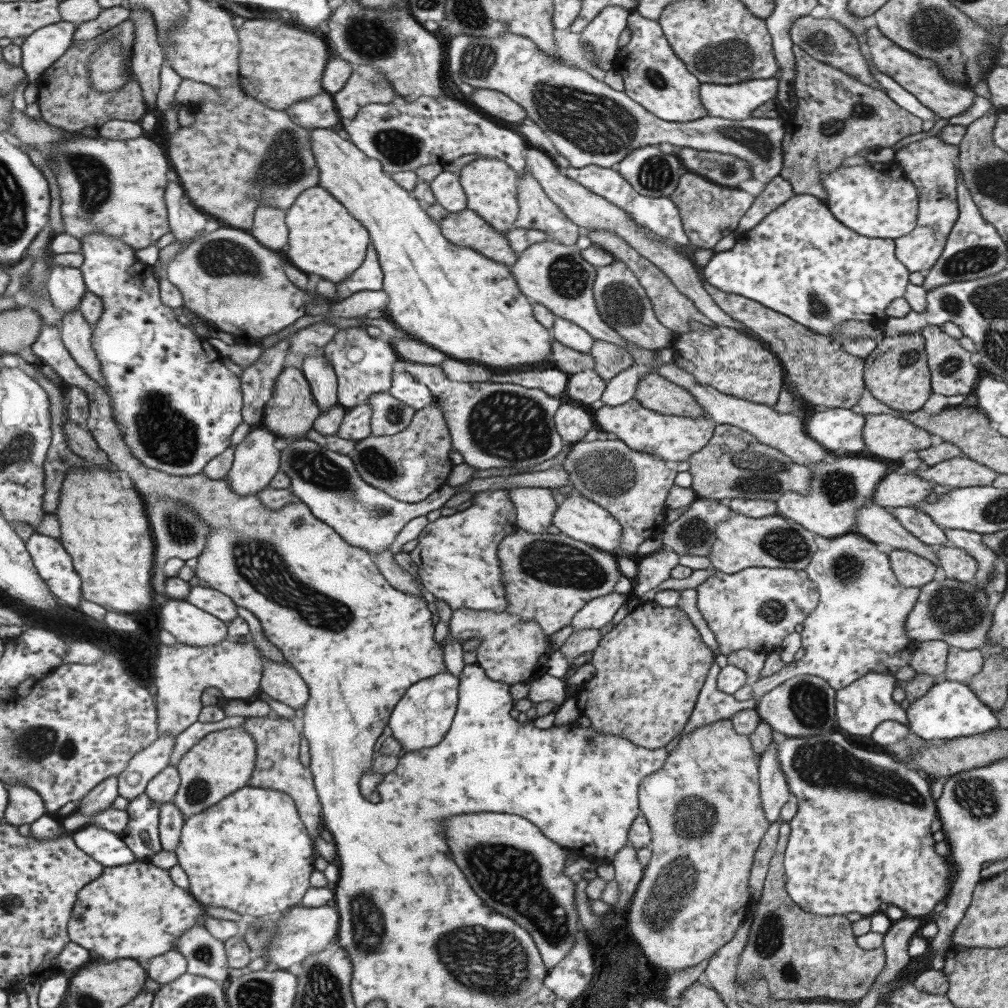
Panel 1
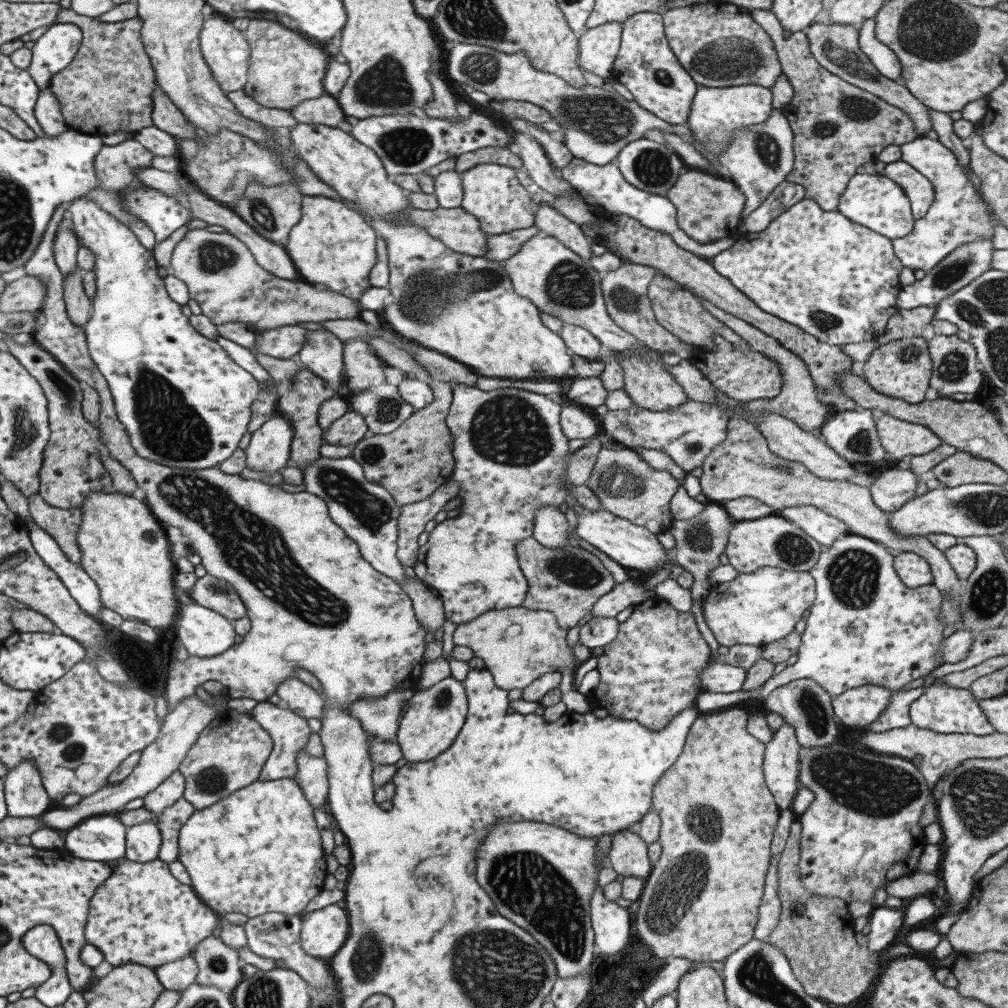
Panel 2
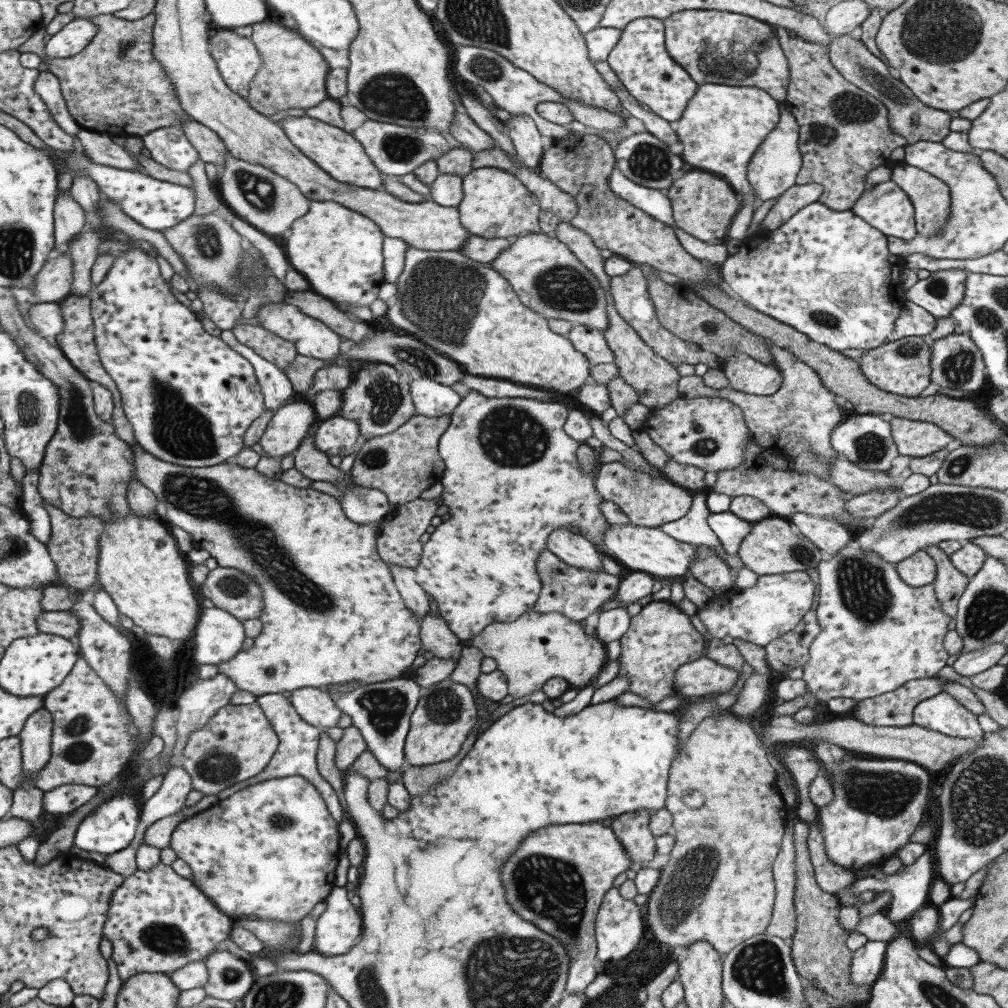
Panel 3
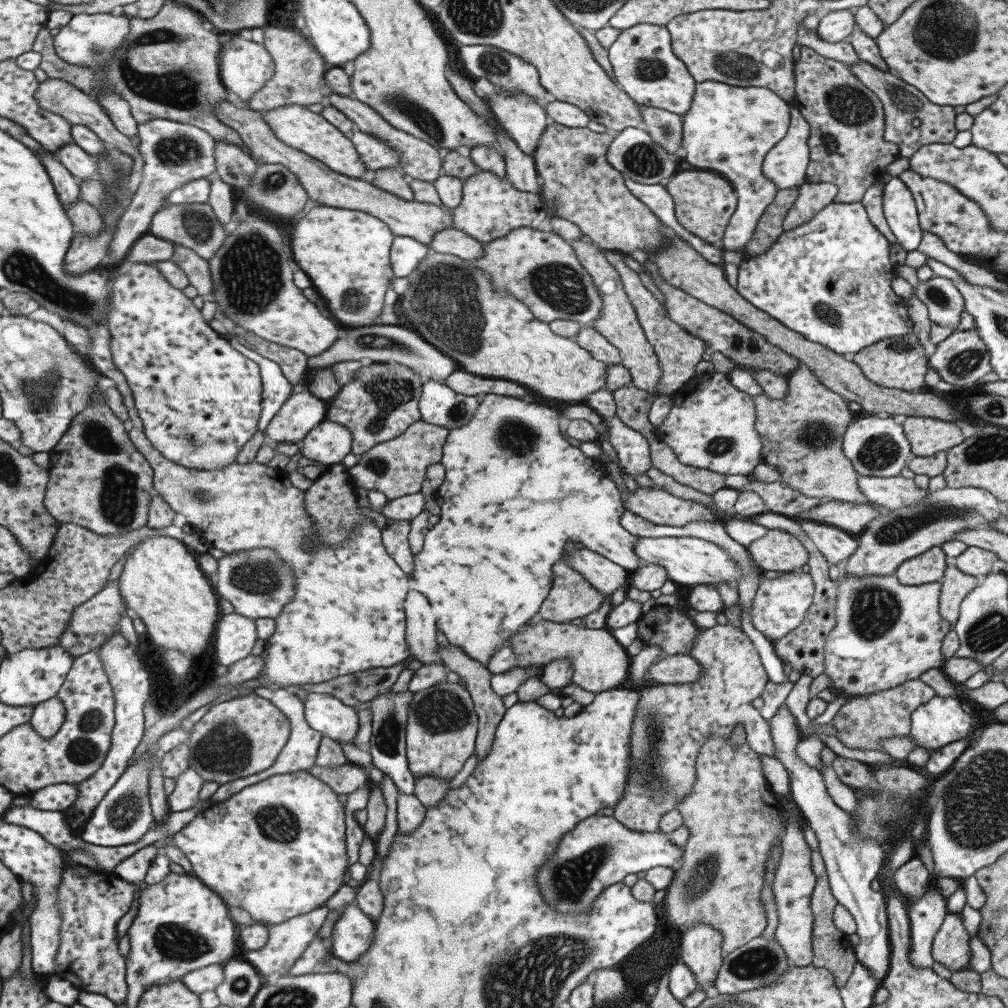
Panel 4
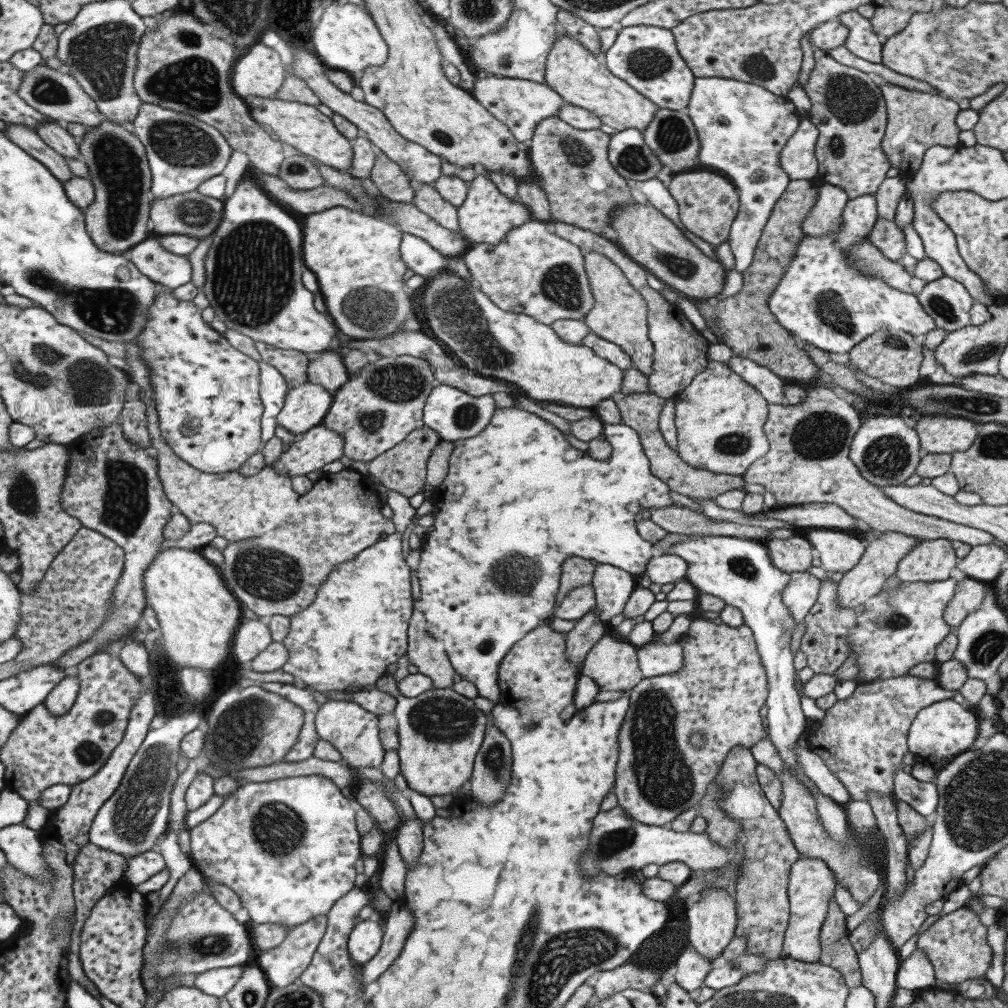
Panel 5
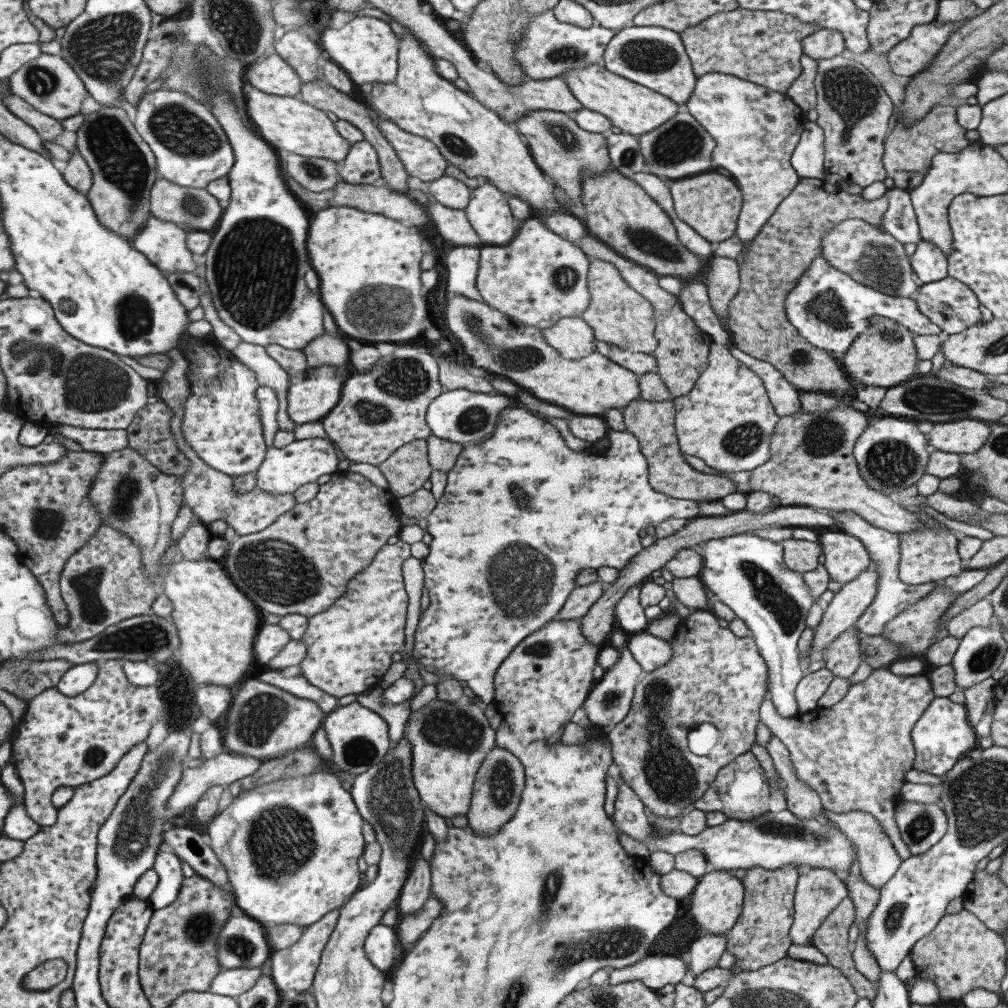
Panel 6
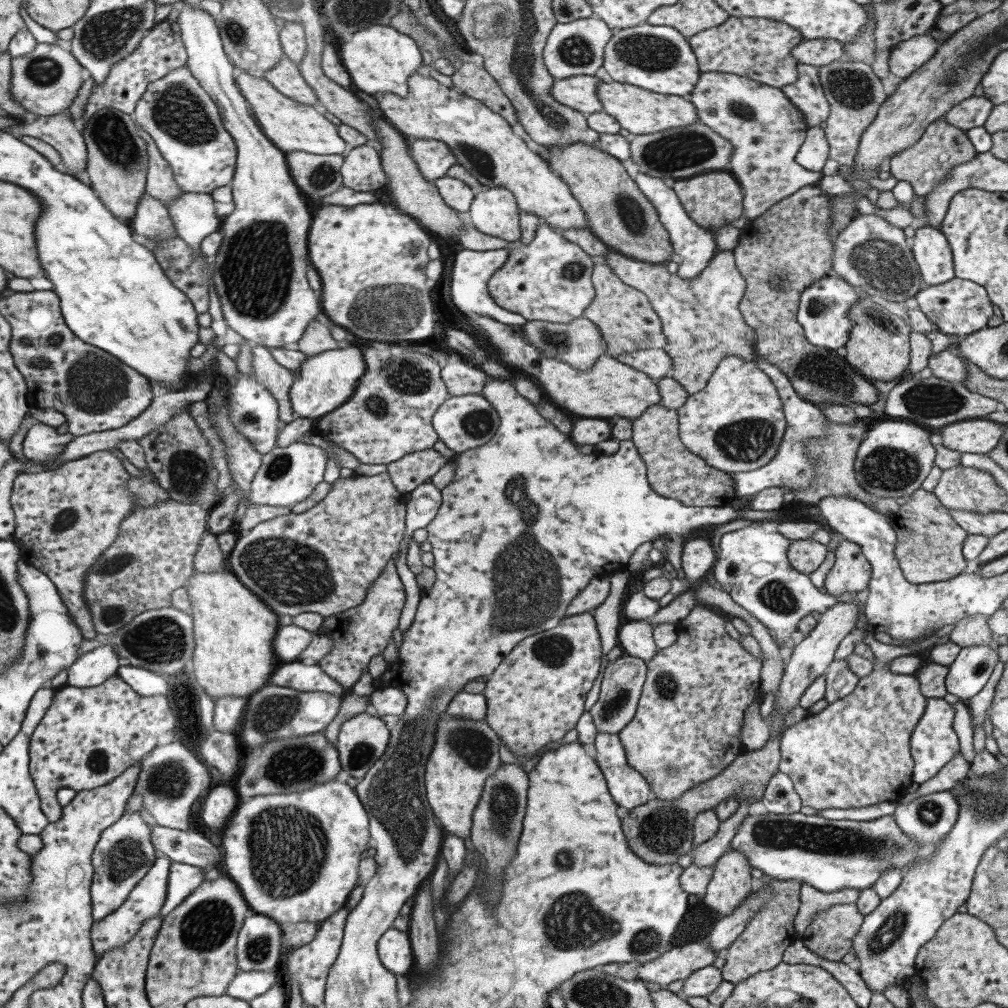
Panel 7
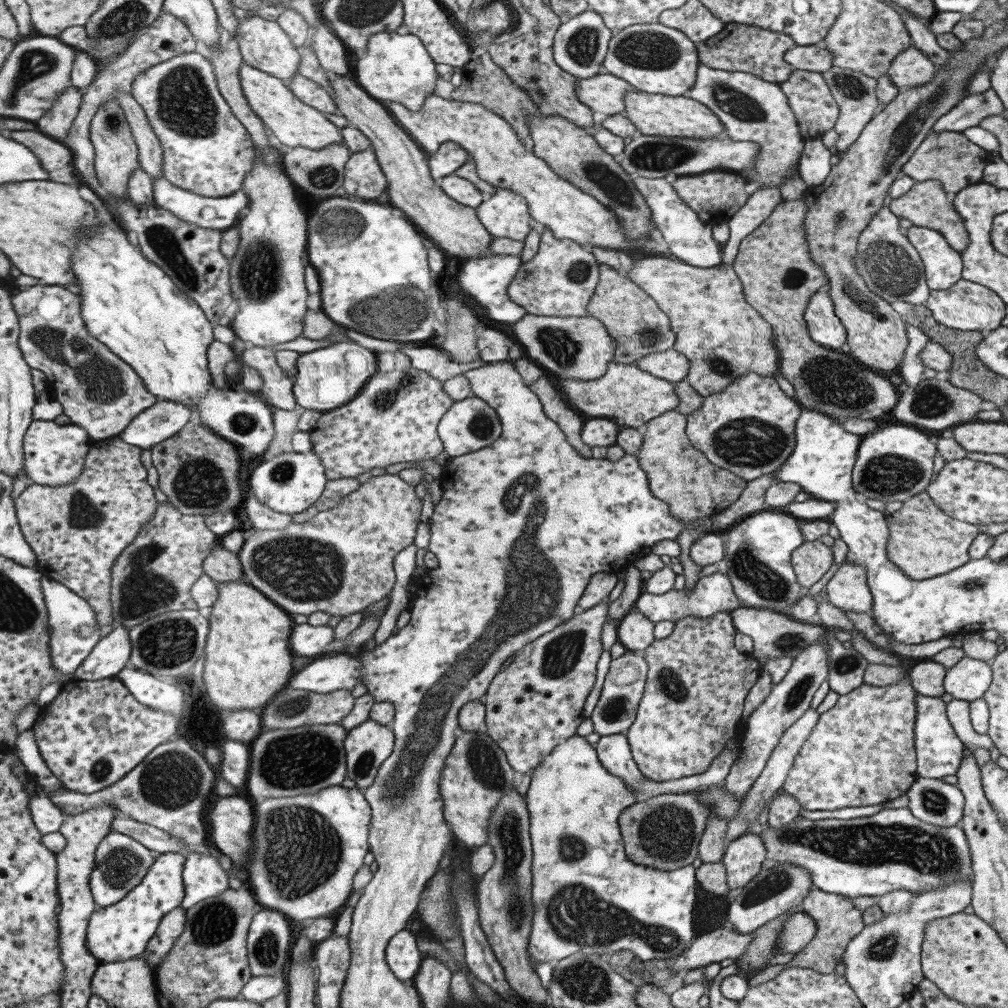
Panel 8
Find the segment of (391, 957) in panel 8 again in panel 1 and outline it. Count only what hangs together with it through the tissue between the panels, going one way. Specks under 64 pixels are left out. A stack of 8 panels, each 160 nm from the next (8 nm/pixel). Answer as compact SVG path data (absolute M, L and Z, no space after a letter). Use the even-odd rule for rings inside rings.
M335 904L317 908L298 905L278 916L281 918L278 919L278 936L272 940L270 952L266 954L268 963L276 964L277 970L287 970L289 966L305 962L312 954L323 952L339 938L341 919L339 908Z

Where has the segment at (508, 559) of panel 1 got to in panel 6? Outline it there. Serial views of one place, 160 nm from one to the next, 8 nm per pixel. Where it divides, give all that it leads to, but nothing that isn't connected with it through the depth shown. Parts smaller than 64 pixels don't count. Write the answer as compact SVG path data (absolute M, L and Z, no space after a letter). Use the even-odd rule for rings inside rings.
M599 580L576 586L565 600L556 620L571 620L581 618L589 607L602 595L604 585Z

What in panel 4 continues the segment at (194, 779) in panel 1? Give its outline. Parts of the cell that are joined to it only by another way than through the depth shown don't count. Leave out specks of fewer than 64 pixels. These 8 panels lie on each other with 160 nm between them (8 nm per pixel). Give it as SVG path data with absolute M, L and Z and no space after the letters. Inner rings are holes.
M255 691L228 701L220 702L210 708L208 714L200 720L190 733L190 761L193 770L197 770L206 781L217 781L222 785L268 771L289 742L292 734L292 722L272 700L259 696Z

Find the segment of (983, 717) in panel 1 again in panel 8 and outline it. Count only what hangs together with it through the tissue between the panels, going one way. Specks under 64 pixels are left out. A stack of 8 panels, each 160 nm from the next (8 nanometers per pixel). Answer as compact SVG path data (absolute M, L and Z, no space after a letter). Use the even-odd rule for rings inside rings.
M916 694L914 720L914 751L916 775L930 779L956 774L962 758L963 744L957 738L946 717L946 703L940 697L927 697Z

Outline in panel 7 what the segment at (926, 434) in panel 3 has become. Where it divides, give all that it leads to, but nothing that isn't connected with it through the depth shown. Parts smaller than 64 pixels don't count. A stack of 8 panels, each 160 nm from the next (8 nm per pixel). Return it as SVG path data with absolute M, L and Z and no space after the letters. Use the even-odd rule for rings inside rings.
M965 419L941 427L941 444L960 453L986 454L1003 434L1001 424L981 419Z

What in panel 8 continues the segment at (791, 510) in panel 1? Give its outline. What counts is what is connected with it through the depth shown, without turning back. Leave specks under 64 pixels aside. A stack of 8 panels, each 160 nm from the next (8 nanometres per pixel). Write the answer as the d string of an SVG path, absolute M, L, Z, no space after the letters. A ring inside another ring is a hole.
M843 560L824 588L828 602L839 610L868 614L871 611L872 596L863 567Z

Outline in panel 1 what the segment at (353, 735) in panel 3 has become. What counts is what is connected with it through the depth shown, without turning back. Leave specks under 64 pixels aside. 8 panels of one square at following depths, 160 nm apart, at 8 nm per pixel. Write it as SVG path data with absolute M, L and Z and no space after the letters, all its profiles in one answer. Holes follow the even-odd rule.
M273 713L263 717L244 718L244 723L239 727L246 728L256 738L258 744L258 764L249 786L277 789L289 793L296 800L301 818L314 838L317 856L323 857L329 863L337 863L339 859L337 846L331 842L325 842L319 834L319 824L323 820L324 808L322 802L319 802L315 777L310 766L303 766L299 758L303 732L297 732L297 728L293 726L290 719L277 717Z

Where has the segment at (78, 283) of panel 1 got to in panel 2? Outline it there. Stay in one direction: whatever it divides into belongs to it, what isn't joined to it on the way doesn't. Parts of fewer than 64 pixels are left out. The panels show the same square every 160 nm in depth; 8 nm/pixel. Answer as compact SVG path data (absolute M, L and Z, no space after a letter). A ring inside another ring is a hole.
M71 221L59 225L54 252L58 268L68 277L78 267L79 249L82 247Z

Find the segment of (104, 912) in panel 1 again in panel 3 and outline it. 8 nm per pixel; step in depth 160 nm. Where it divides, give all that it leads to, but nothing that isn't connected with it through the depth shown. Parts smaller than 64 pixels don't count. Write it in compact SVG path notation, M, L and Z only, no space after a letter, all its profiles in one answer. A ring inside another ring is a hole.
M161 862L152 870L138 869L135 874L126 877L112 899L110 920L106 924L104 936L113 944L112 957L122 983L127 983L137 974L170 975L192 962L205 961L219 948L223 940L227 940L233 929L231 915L224 913L192 879L181 876L172 865Z

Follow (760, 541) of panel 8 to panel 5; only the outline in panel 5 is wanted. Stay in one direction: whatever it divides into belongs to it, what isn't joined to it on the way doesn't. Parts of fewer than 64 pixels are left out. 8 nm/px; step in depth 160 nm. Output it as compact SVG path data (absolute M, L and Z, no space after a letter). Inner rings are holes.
M697 535L687 538L674 544L671 548L667 548L667 553L673 554L681 560L687 562L687 571L684 574L684 580L691 583L697 590L698 593L705 593L720 598L724 604L728 604L742 614L742 624L747 626L751 630L753 640L758 652L761 664L765 669L766 681L768 693L764 704L767 706L767 724L768 734L767 738L774 744L777 749L779 756L782 758L782 766L789 768L791 774L794 774L800 783L803 783L807 788L808 792L814 796L816 802L816 809L820 818L820 823L824 826L824 829L828 832L828 835L838 843L844 846L844 849L852 851L857 849L862 851L860 846L856 844L856 838L848 827L846 821L846 812L844 811L843 805L836 803L831 798L819 793L815 785L809 781L802 770L798 767L795 762L795 755L791 750L797 737L804 732L804 720L806 719L801 713L799 707L799 697L797 697L797 690L795 690L795 670L793 668L793 657L791 650L789 649L789 642L791 642L791 635L796 630L796 624L793 624L793 617L791 616L790 610L782 603L782 590L787 586L790 579L790 574L777 570L775 566L772 566L771 560L769 560L769 554L765 550L766 546L763 542L751 539L739 539L731 536L707 536Z

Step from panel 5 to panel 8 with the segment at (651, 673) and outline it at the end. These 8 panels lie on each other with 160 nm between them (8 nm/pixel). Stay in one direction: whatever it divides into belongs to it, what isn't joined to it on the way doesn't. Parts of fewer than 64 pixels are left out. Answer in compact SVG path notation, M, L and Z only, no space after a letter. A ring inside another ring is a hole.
M634 606L617 623L617 639L627 651L641 654L653 642L654 624Z

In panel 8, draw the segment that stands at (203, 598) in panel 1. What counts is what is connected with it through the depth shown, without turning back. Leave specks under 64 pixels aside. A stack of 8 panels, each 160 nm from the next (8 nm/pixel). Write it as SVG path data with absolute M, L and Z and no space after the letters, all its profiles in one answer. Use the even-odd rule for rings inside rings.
M398 474L378 475L371 477L371 479L361 485L359 491L349 494L341 501L341 505L337 505L333 509L319 512L315 518L309 522L297 523L293 522L287 529L277 530L256 530L246 540L244 549L239 553L241 564L244 568L245 582L258 588L263 594L267 595L275 604L279 605L282 609L289 614L304 614L307 617L315 612L328 612L332 616L349 616L349 614L357 614L357 612L364 613L368 610L372 604L379 602L390 596L393 592L394 586L397 584L397 573L395 571L395 558L403 550L409 548L415 542L415 534L417 534L417 528L421 524L421 514L423 512L423 504L421 504L421 498L415 490L414 484L409 484L409 481L403 480Z

